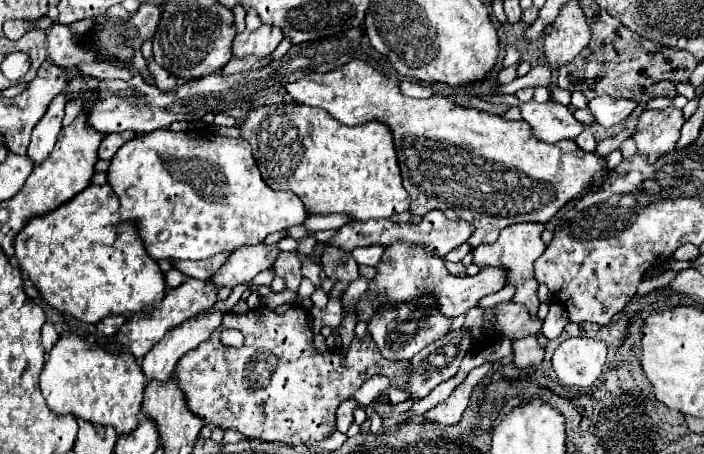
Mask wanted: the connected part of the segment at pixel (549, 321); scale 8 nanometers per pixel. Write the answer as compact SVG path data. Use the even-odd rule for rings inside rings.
M557 302L550 304L549 312L547 317L543 321L541 328L542 333L549 340L555 339L560 336L566 324L569 322L569 318L566 310L563 310L563 318L557 318Z

